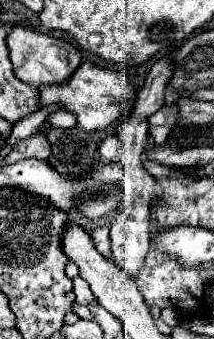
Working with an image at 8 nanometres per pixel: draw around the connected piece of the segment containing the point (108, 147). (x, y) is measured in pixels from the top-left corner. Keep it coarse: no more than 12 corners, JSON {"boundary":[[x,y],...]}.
{"boundary":[[115,135],[105,138],[98,147],[106,161],[115,157]]}

